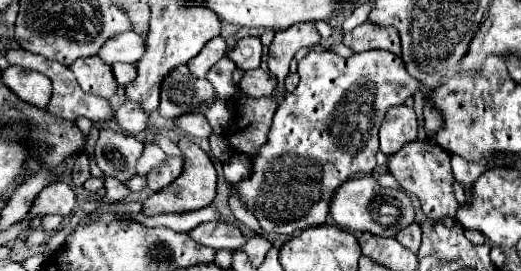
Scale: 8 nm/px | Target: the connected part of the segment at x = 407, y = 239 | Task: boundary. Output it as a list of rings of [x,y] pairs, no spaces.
[[[413,223],[413,227],[407,227],[405,231],[401,231],[397,235],[397,241],[403,243],[407,249],[417,253],[419,247],[421,247],[421,227],[417,223]]]

